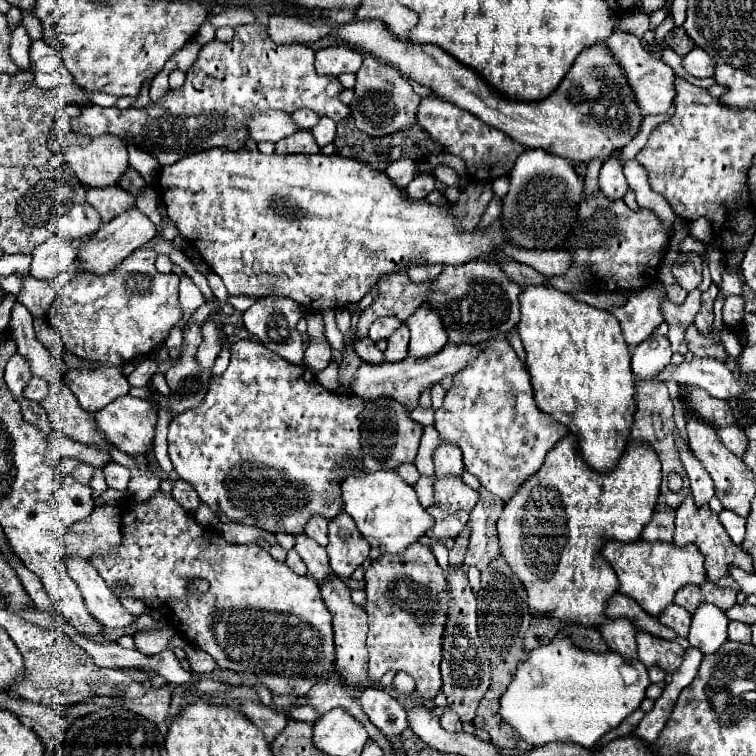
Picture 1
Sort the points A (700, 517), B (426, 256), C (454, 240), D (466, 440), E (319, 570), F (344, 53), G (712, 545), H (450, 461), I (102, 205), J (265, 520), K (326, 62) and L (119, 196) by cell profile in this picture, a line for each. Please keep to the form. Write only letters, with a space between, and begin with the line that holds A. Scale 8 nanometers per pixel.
A G
B C
D
E
F K
H
I L
J

